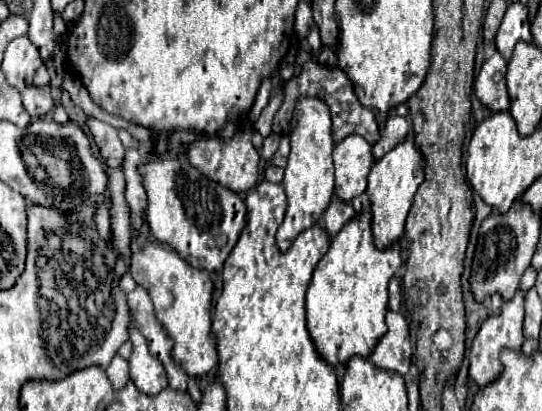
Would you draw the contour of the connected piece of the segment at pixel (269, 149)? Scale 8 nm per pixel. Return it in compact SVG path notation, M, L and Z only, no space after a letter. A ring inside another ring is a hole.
M277 134L267 136L265 142L263 142L263 148L261 148L261 156L263 156L265 160L271 160L273 154L275 154L275 150L277 150L277 146L279 146L279 136L277 136Z

